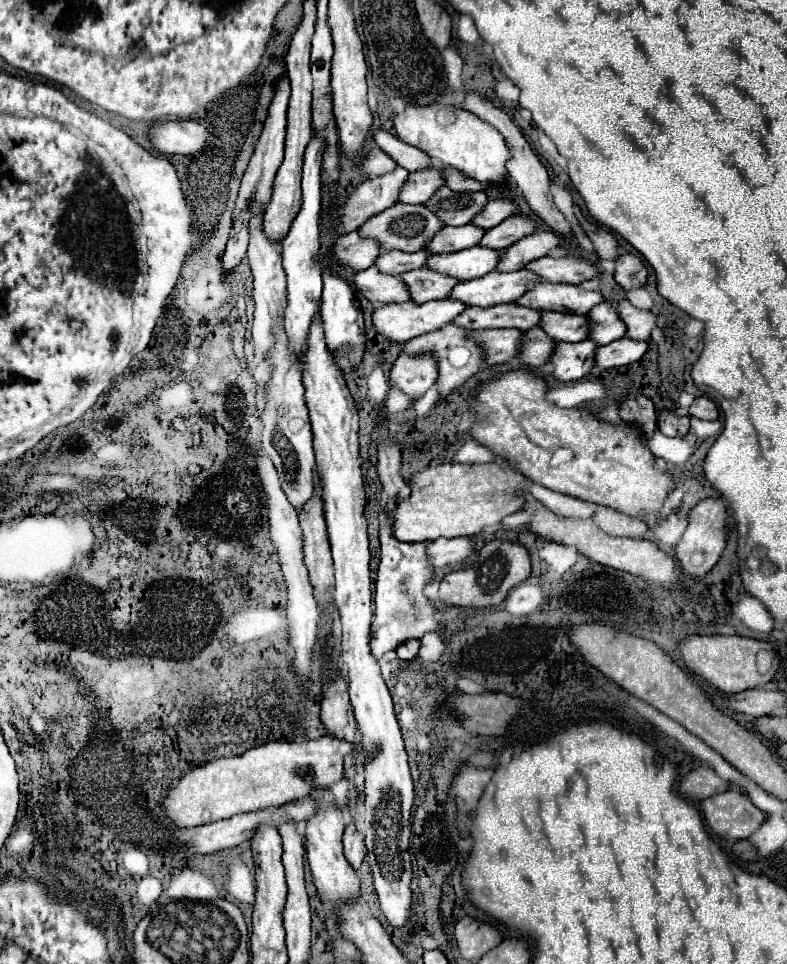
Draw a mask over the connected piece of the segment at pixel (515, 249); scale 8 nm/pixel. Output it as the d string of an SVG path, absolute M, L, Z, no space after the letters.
M535 231L529 237L509 245L509 249L501 251L501 261L497 263L495 271L517 271L523 269L529 261L545 257L547 251L557 247L561 239L553 231Z

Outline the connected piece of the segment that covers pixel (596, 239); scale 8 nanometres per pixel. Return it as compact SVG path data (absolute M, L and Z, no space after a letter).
M575 205L575 215L577 215L583 231L591 239L593 249L599 255L599 259L615 259L617 257L617 241L611 235L611 231L605 229L605 227L601 227L601 225L595 225L595 223L587 221L587 217L581 215L581 209L577 205Z

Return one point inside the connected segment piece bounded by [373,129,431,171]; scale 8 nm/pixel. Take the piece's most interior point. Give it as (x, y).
(405, 156)

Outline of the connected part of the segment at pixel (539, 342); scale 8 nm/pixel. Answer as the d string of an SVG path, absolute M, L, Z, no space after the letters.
M543 329L525 331L525 345L521 347L521 357L517 357L517 363L525 367L541 367L551 357L553 345L553 339L545 337Z

